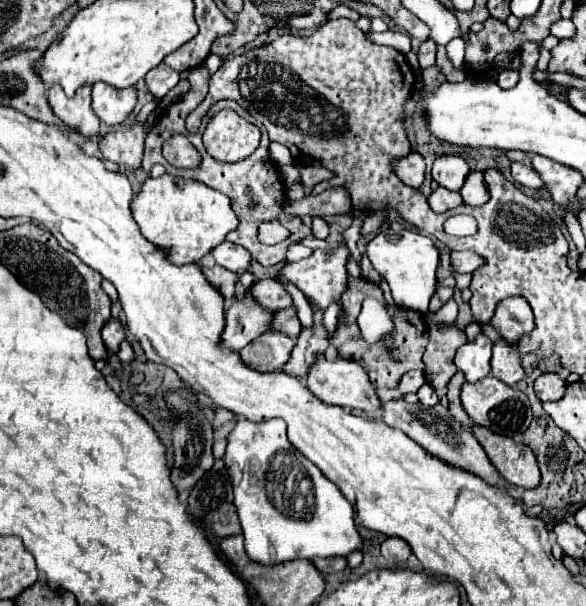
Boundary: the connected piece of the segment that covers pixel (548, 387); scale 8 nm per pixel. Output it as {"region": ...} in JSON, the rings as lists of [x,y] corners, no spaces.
{"region":[[[546,373],[546,375],[540,375],[540,377],[536,379],[536,383],[534,383],[534,391],[536,391],[536,395],[538,395],[538,399],[540,399],[542,403],[562,399],[564,389],[566,389],[564,379],[560,379],[560,377],[554,375],[554,373],[550,373],[550,375],[548,375],[548,373]]]}

